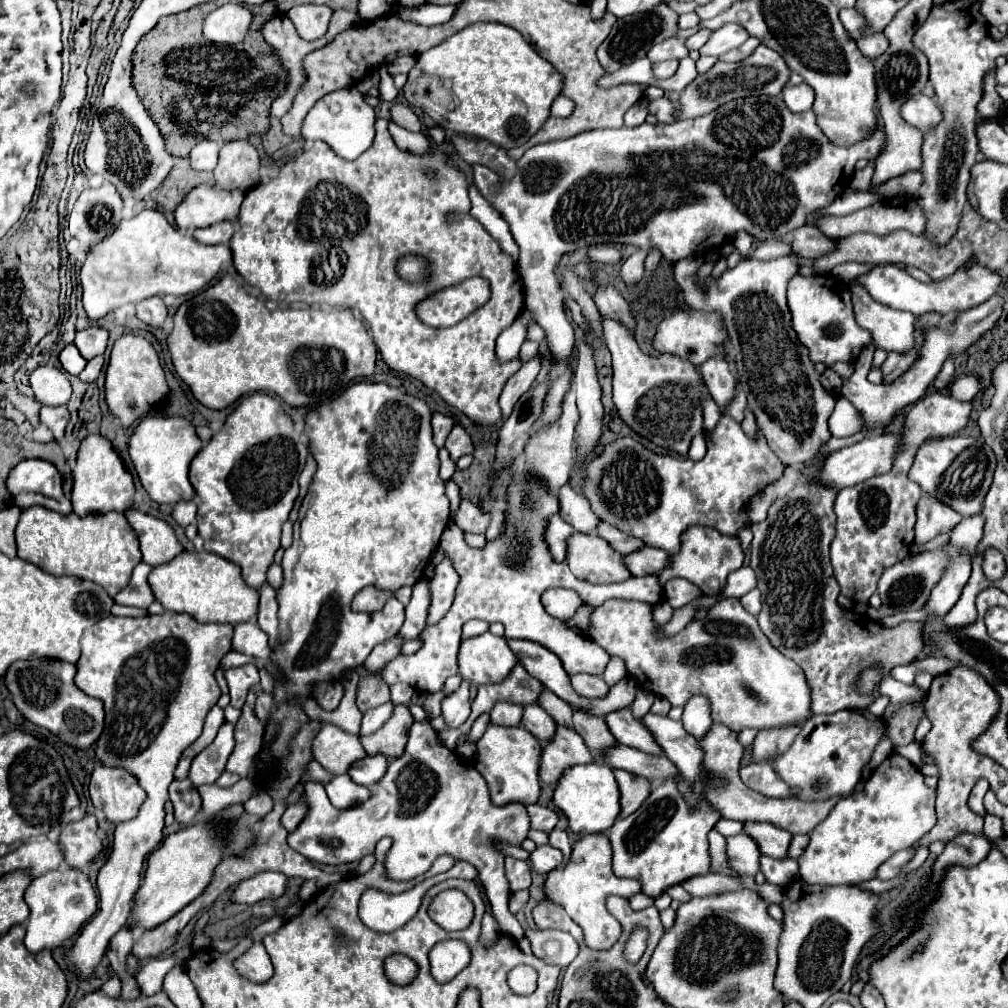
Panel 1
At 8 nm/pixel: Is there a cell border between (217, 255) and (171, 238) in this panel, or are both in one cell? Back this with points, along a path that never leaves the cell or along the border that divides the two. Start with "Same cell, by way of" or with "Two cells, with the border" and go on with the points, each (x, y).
Same cell, by way of (194, 250)

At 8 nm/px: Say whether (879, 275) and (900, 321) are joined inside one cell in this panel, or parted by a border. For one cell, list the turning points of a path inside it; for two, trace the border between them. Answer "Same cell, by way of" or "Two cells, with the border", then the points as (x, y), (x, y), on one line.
Two cells, with the border (850, 286), (863, 286), (863, 289), (866, 289), (867, 293), (876, 302), (881, 302), (884, 306), (889, 306), (899, 311), (912, 313), (918, 320)

